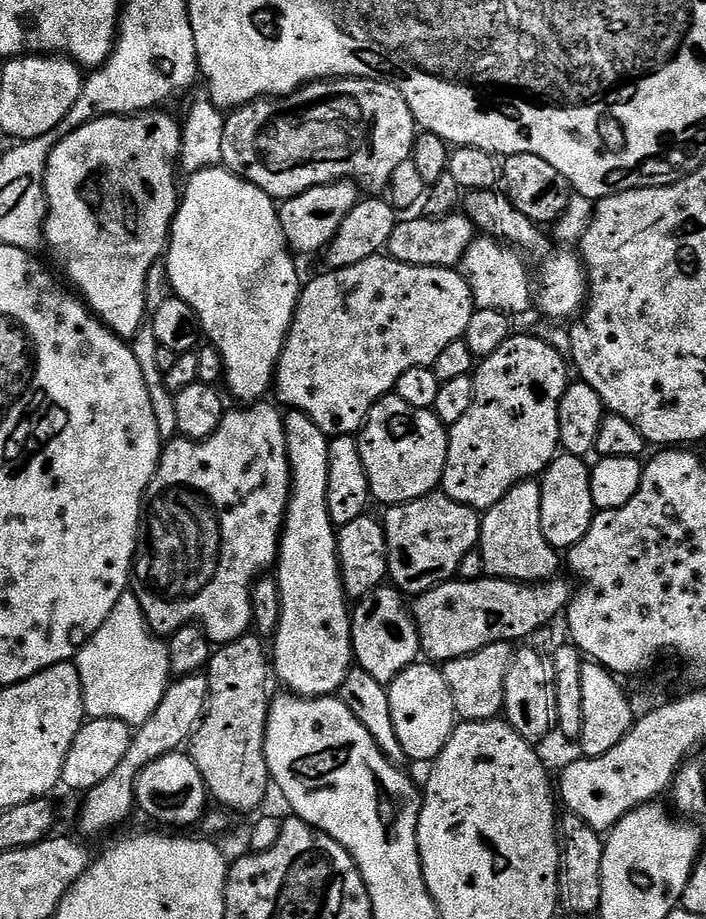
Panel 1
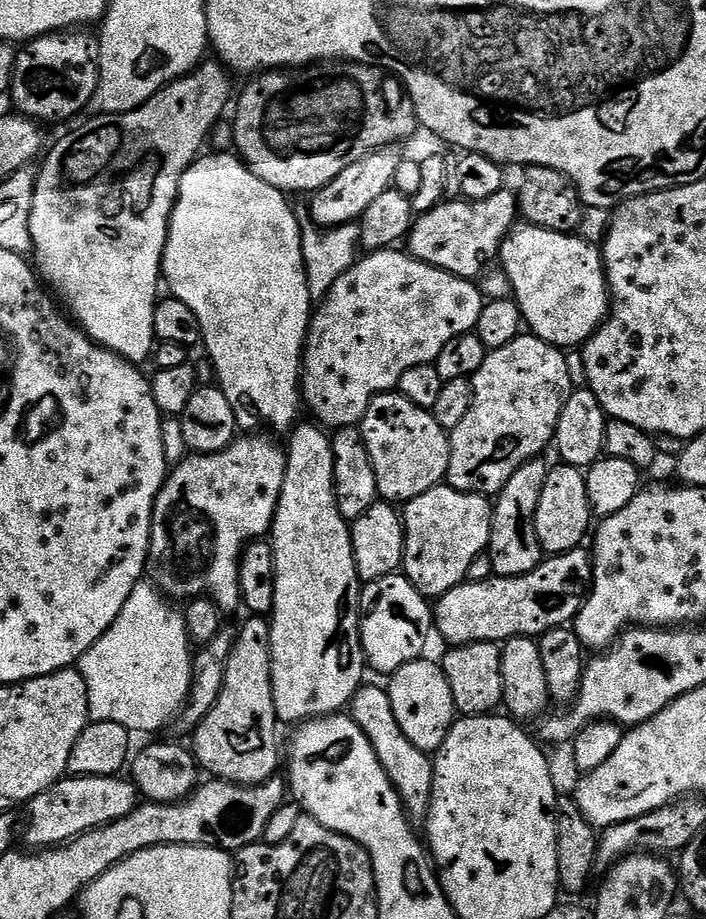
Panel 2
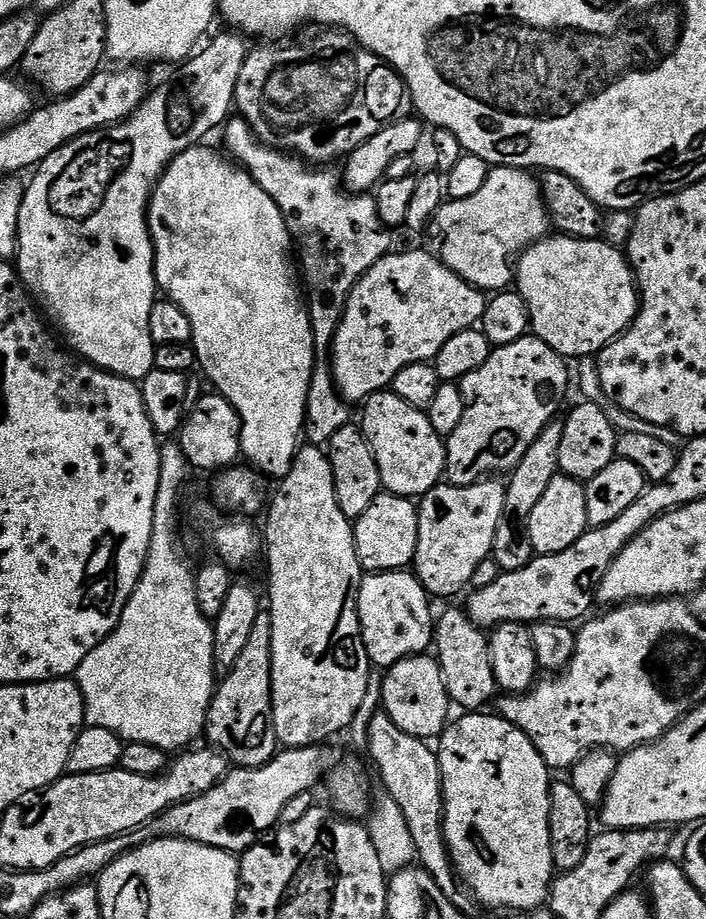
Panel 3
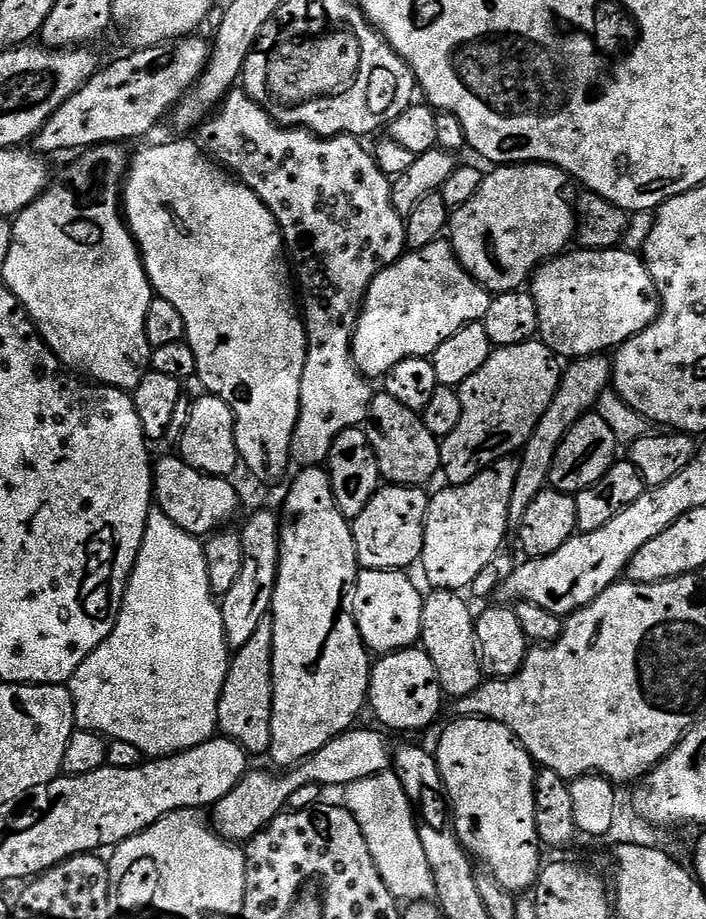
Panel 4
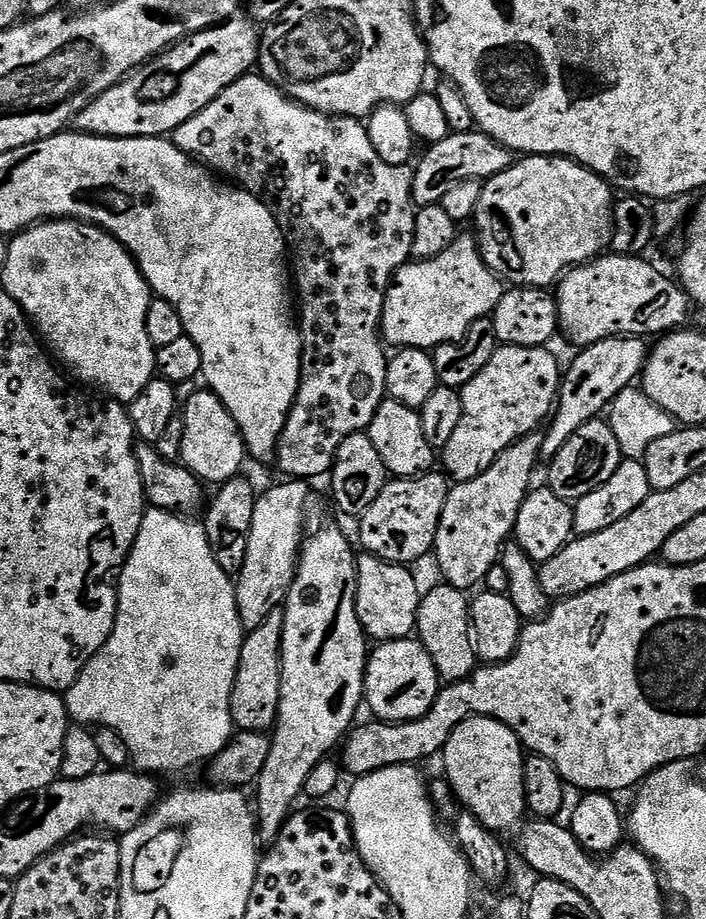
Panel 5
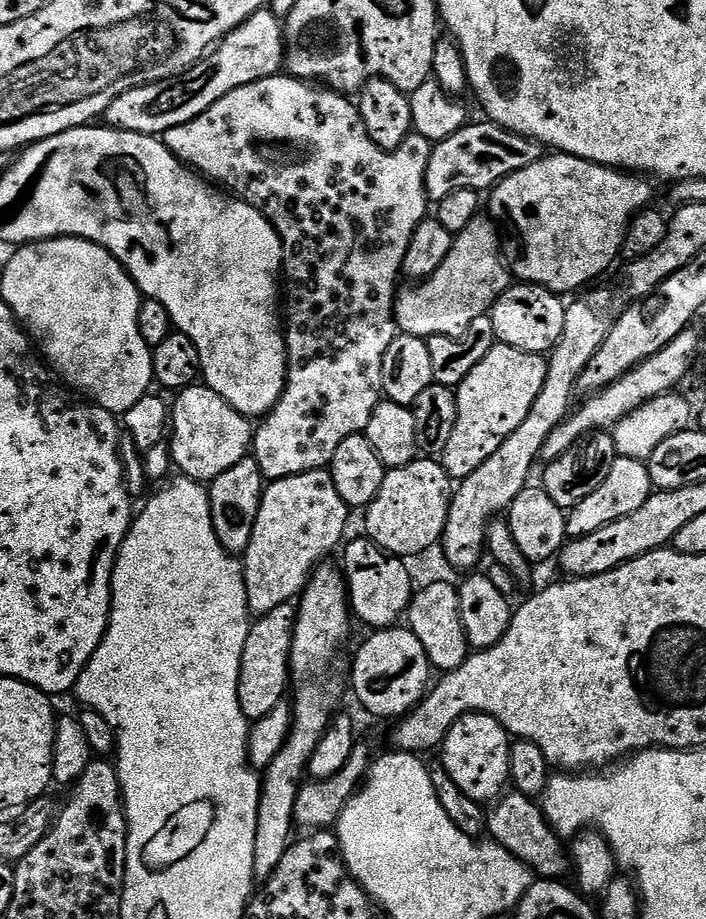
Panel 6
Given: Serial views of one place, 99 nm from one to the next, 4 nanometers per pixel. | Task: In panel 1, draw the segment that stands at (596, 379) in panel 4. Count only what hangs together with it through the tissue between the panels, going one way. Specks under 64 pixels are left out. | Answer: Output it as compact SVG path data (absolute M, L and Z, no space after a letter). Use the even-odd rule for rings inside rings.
M539 479L515 484L501 500L483 513L480 542L484 571L498 580L515 580L521 584L542 584L557 575L562 560L557 549L551 548L542 534L542 490Z

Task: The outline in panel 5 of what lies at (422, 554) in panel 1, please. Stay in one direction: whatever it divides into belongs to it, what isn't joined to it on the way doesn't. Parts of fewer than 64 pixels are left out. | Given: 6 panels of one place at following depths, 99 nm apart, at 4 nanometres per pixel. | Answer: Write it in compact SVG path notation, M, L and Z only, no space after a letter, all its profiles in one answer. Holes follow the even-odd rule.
M539 431L530 432L520 440L514 441L502 454L498 454L496 461L485 472L478 474L478 478L462 480L449 487L446 506L442 506L442 518L438 522L434 549L436 564L444 575L441 576L443 583L461 590L469 590L468 588L472 587L475 589L484 584L486 574L498 563L500 552L515 533L518 510L522 510L522 502L533 487L532 475L536 472L536 464L541 463L540 451L543 441L544 437Z

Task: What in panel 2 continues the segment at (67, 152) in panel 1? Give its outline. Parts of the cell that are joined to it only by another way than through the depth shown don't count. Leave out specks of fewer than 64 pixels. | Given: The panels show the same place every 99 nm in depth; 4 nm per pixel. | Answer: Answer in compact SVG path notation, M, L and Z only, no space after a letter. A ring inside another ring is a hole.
M201 63L199 66L171 80L162 90L158 90L142 106L138 106L129 112L117 112L115 114L96 114L85 122L81 128L68 132L52 149L47 149L43 157L44 165L36 172L36 189L32 195L32 209L28 225L30 226L30 238L32 239L32 252L34 267L43 283L62 301L63 307L70 313L71 319L79 327L83 328L88 339L101 347L129 360L137 366L143 365L143 360L153 355L154 345L157 343L154 334L154 310L158 303L156 287L162 284L162 265L164 262L164 247L168 241L168 223L172 217L172 211L176 205L176 196L180 193L180 179L182 174L192 165L193 160L201 155L200 147L204 144L217 122L224 116L224 107L228 104L228 95L232 92L232 80L229 69L223 63L216 64Z

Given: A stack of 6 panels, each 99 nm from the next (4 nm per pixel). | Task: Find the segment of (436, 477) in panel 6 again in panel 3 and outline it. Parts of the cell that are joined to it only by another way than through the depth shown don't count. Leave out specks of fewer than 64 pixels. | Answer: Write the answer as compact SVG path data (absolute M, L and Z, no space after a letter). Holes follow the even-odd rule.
M381 491L374 502L366 506L363 514L354 521L352 529L358 562L365 573L398 572L407 569L415 561L419 513L415 499L396 496L393 492Z

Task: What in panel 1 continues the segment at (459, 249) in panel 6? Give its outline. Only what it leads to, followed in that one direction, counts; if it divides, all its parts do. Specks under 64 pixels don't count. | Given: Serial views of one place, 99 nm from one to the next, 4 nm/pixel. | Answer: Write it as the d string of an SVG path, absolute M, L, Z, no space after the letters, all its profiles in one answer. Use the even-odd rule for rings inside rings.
M387 254L371 256L349 268L337 268L325 271L325 273L325 276L314 277L309 284L307 281L300 289L300 301L296 307L296 313L276 367L274 396L277 396L282 403L289 404L287 406L289 409L306 413L314 422L314 426L318 426L318 430L322 430L331 438L359 433L360 429L364 427L364 421L367 420L372 407L395 389L398 378L402 378L402 374L406 374L406 370L435 365L438 354L442 354L442 350L446 350L446 346L450 346L450 342L464 339L466 326L470 326L470 318L477 306L475 298L472 297L471 286L459 271L450 268L410 266L392 259Z

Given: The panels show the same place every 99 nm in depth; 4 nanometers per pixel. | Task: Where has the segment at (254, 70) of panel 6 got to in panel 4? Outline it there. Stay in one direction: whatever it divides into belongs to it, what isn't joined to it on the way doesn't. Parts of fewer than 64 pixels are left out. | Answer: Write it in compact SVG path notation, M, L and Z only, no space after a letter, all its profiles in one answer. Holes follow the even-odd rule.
M189 34L166 44L154 44L132 50L129 56L116 60L113 64L101 67L88 81L42 126L42 130L34 137L34 148L37 153L49 154L48 152L72 152L79 153L81 150L96 148L100 144L120 144L124 140L136 140L144 136L164 115L171 113L176 105L184 99L184 96L192 91L196 81L208 65L210 44L203 40L200 34Z

